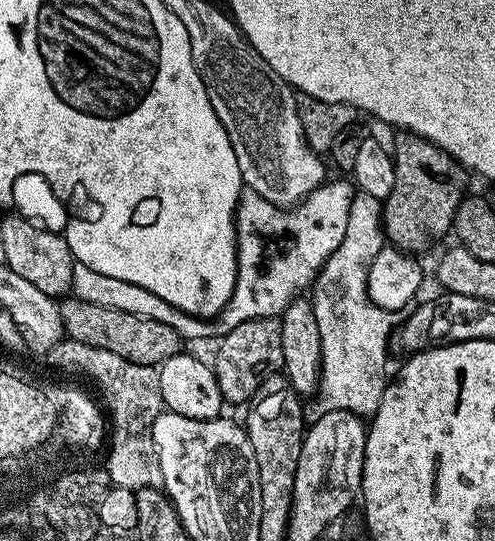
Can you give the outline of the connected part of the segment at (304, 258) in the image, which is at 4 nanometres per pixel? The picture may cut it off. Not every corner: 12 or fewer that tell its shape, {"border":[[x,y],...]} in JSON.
{"border":[[356,191],[238,199],[238,277],[213,322],[75,263],[73,295],[186,342],[281,317],[344,242]]}

